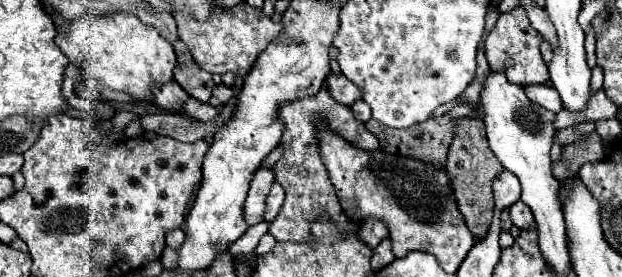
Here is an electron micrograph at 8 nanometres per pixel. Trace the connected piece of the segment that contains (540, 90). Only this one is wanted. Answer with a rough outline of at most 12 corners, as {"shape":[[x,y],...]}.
{"shape":[[529,84],[525,94],[551,112],[563,108],[551,84]]}

